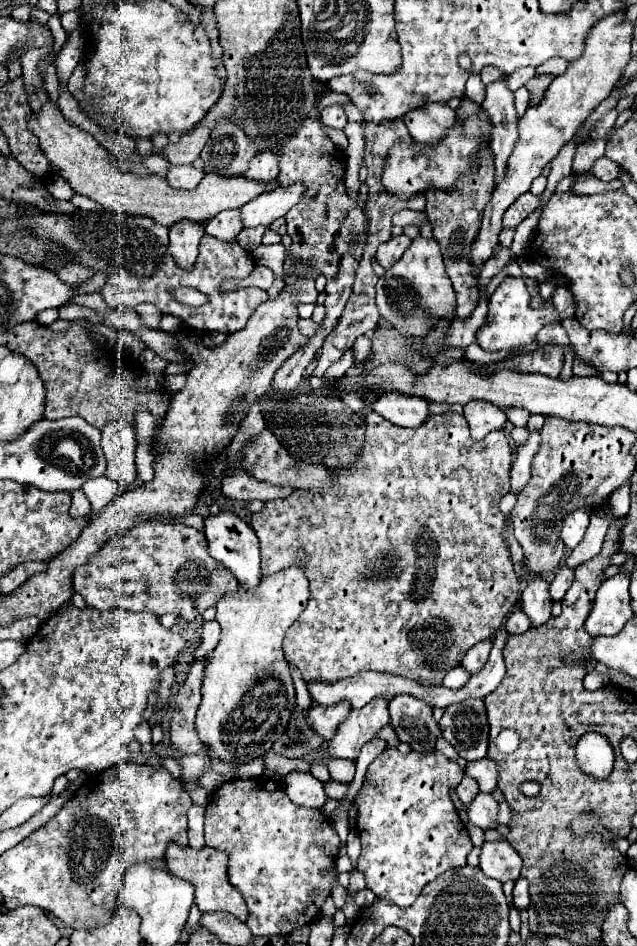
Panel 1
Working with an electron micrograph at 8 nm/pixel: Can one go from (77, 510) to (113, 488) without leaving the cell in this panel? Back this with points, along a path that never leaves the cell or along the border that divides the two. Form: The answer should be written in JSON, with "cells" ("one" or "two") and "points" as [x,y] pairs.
{"cells":"two","points":[[81,489],[84,491],[84,494],[86,494],[86,496],[88,497],[88,500],[90,500],[90,502],[92,503],[92,510],[94,514]]}

